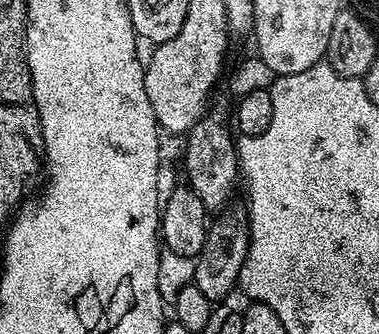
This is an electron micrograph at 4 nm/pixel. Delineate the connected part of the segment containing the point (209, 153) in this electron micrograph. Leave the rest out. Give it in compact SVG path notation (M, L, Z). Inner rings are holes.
M210 107L200 122L187 134L189 145L185 148L185 168L189 171L188 187L203 202L210 213L220 213L229 195L233 192L236 180L239 180L239 161L235 136L229 133L229 116L221 108Z

